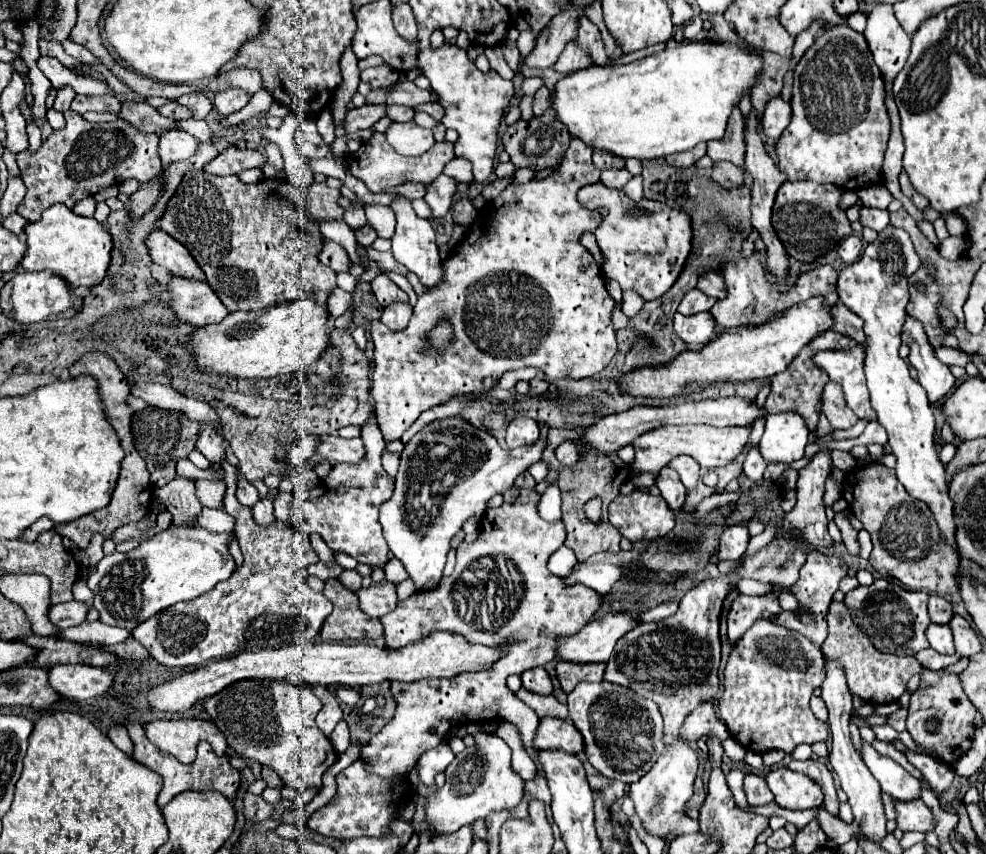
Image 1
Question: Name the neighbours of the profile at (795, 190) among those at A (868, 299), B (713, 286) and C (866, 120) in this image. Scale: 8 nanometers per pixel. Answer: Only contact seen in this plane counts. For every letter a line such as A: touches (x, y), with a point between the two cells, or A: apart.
A: apart
B: apart
C: touches (815, 181)

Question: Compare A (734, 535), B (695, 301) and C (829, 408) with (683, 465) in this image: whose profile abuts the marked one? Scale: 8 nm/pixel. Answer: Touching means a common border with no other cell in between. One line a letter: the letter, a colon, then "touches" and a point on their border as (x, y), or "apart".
A: apart
B: apart
C: apart

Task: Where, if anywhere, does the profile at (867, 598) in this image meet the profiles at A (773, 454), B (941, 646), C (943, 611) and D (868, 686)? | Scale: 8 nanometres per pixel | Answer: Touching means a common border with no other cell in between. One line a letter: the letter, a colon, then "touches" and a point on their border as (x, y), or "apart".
A: apart
B: touches (926, 635)
C: touches (927, 609)
D: touches (865, 632)

